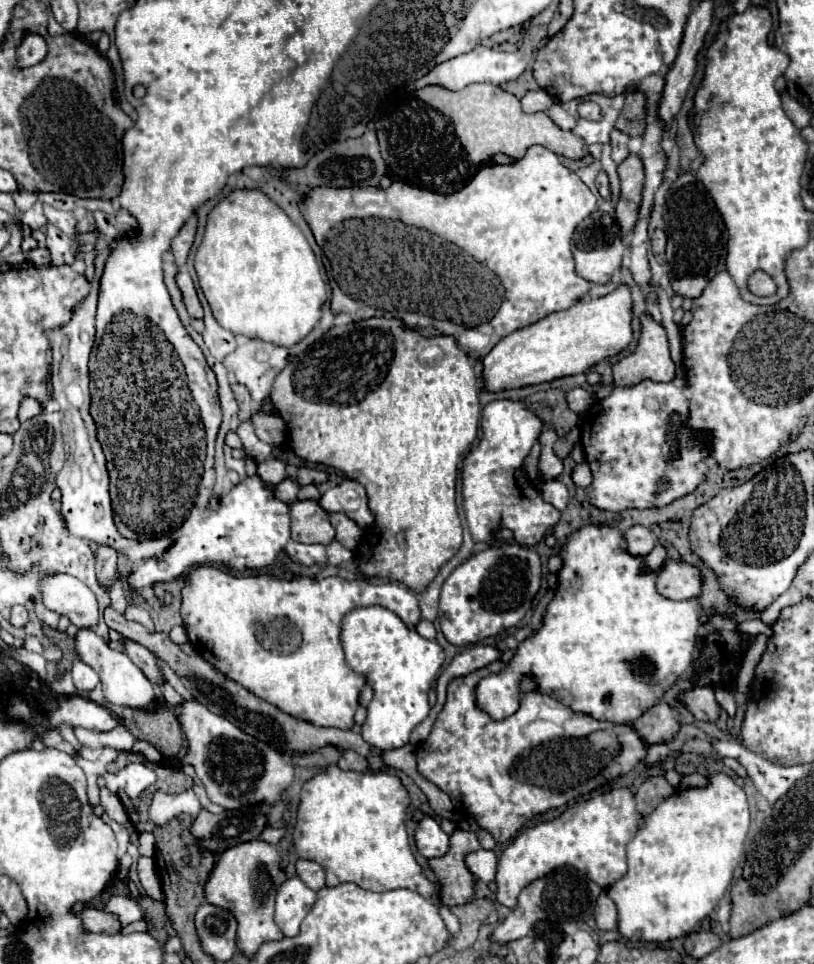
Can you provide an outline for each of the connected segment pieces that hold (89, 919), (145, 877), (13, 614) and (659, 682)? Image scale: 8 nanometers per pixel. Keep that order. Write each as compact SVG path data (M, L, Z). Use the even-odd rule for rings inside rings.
M84 909L80 913L80 917L82 917L82 923L84 923L84 929L92 931L92 933L114 935L122 929L120 921L112 913L102 911L102 909Z
M140 857L138 861L138 877L140 877L140 883L146 891L148 897L152 897L154 901L164 901L164 893L162 893L162 887L160 887L160 879L154 871L154 861L150 857Z
M14 605L10 611L10 623L14 627L24 627L28 623L28 611L22 605Z
M588 525L570 535L566 547L560 551L564 565L558 571L558 591L548 605L544 625L518 645L516 655L504 671L484 677L476 689L478 705L492 715L492 719L504 719L516 713L520 701L518 681L524 675L532 675L538 679L538 689L544 695L560 699L564 705L572 707L572 711L612 723L632 723L646 709L656 705L666 689L676 683L678 675L686 671L692 661L698 631L698 601L672 601L658 595L658 571L642 573L644 557L628 555L624 549L622 531L616 527Z

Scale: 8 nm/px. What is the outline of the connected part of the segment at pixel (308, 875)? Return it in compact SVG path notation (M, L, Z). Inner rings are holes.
M298 859L296 861L296 875L314 891L326 887L324 885L324 869L316 861L308 859Z

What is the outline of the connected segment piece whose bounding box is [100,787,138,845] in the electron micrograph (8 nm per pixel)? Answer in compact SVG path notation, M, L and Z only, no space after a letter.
M106 787L100 789L100 805L106 809L106 813L108 813L114 821L126 825L126 829L130 831L130 839L132 839L132 843L138 845L138 833L136 833L134 827L130 825L128 815L126 815L126 811L124 811L124 805L122 805L120 799L118 799L114 793L110 793Z

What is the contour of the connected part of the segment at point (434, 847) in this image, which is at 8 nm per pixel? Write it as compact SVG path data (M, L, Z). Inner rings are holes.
M424 817L424 821L418 823L416 847L428 859L446 855L446 851L448 851L448 835L440 829L436 819Z

